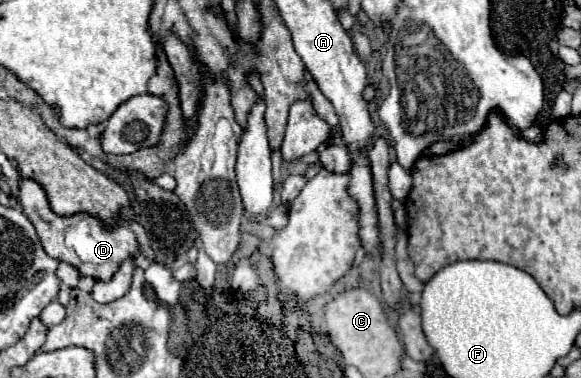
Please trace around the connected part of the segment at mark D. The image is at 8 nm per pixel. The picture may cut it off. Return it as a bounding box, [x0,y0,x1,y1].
[18,180,138,282]

